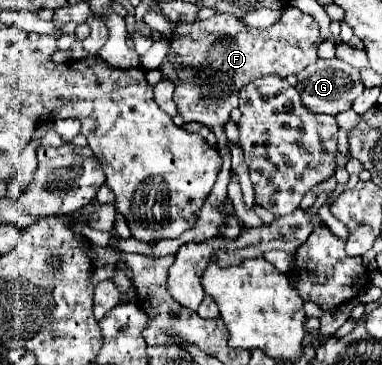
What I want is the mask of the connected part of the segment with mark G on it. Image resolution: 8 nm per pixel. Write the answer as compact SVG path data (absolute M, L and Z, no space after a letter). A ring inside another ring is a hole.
M319 59L317 63L311 63L307 69L303 69L303 73L297 75L295 87L299 89L303 105L311 109L311 113L327 113L327 115L337 115L341 111L351 109L355 97L359 97L363 91L355 69L341 59L329 59L329 61Z

